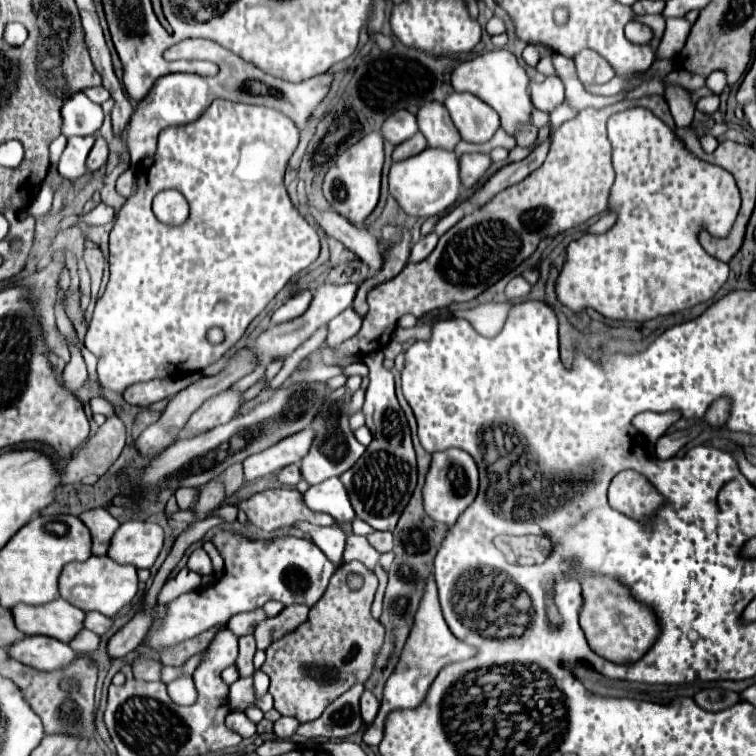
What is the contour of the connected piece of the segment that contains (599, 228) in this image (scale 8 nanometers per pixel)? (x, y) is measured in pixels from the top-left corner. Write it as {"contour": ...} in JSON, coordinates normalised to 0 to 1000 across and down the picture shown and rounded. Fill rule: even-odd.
{"contour":[[[800,280],[800,283],[790,291],[790,296],[784,296],[776,307],[800,307],[800,304],[806,304],[813,294],[816,294],[816,283],[811,283],[811,280]]]}

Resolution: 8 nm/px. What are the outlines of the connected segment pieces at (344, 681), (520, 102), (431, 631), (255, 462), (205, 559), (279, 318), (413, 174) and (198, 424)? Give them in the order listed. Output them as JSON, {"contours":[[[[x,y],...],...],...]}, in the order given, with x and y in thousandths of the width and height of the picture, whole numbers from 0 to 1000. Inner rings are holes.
{"contours":[[[[478,743],[454,746],[440,759],[427,791],[411,804],[406,823],[351,860],[353,873],[345,886],[358,897],[356,918],[361,921],[369,944],[388,947],[396,955],[419,952],[443,923],[456,918],[472,902],[483,905],[488,899],[509,844],[507,825],[491,815],[496,780],[499,762],[491,754]],[[464,757],[480,762],[483,770],[478,780],[467,783],[459,775],[459,762]],[[366,862],[374,862],[369,881],[364,881]]],[[[652,66],[642,69],[620,82],[610,82],[599,98],[597,111],[602,122],[623,122],[631,130],[636,130],[642,138],[647,138],[663,156],[665,172],[673,180],[684,180],[689,175],[689,167],[702,164],[702,148],[708,146],[700,127],[700,101],[694,90],[687,85],[687,79],[673,66]]],[[[567,762],[565,767],[565,780],[562,788],[557,791],[554,807],[549,812],[549,825],[544,831],[544,839],[538,844],[538,852],[533,857],[533,873],[528,876],[528,881],[522,884],[522,889],[515,894],[512,905],[509,905],[509,915],[507,915],[507,926],[504,926],[504,937],[501,944],[496,950],[496,955],[485,963],[480,979],[488,987],[501,987],[501,981],[507,979],[507,963],[509,963],[509,950],[515,947],[515,942],[520,939],[546,939],[552,934],[557,934],[557,929],[565,921],[565,913],[570,907],[570,902],[575,899],[575,894],[581,892],[581,886],[591,878],[591,876],[607,876],[607,873],[618,873],[628,865],[628,857],[618,854],[615,849],[604,847],[597,836],[594,828],[586,820],[583,804],[581,804],[581,794],[578,794],[578,778],[575,778],[575,767],[573,762]]],[[[406,566],[388,579],[382,577],[380,582],[364,587],[364,593],[356,593],[353,598],[345,598],[343,603],[329,603],[321,611],[321,627],[324,635],[337,635],[356,630],[358,624],[369,624],[372,619],[382,614],[396,614],[398,606],[409,598],[411,587],[417,582],[417,569]]],[[[261,725],[253,730],[250,735],[250,751],[266,762],[271,759],[282,759],[282,746],[279,746],[279,738],[274,735],[274,730],[269,725]]],[[[409,384],[393,386],[382,399],[377,399],[369,410],[361,413],[358,431],[366,431],[366,429],[374,429],[377,423],[390,423],[390,421],[401,418],[401,413],[406,413],[411,397],[414,397],[414,389]]],[[[562,196],[554,206],[544,206],[544,212],[520,214],[515,228],[515,254],[541,286],[567,288],[589,283],[610,254],[607,209],[602,201],[591,201],[586,196]]],[[[303,516],[282,524],[263,540],[263,545],[258,545],[250,553],[250,558],[245,561],[245,569],[250,574],[261,577],[261,574],[276,571],[279,566],[284,566],[290,561],[300,561],[300,556],[306,556],[313,548],[316,529],[319,529],[319,521],[303,519]]]]}

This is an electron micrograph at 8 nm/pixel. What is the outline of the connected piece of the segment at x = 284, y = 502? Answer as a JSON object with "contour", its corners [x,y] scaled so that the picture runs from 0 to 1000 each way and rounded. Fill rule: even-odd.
{"contour":[[[364,646],[343,651],[313,667],[329,690],[348,704],[366,704],[390,698],[393,690],[411,690],[417,696],[438,696],[443,688],[435,680],[414,677],[401,667],[401,653],[390,646]]]}

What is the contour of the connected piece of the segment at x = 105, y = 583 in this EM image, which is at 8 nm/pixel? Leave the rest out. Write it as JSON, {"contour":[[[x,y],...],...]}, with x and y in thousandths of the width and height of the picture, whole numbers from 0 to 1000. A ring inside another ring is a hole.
{"contour":[[[120,735],[112,743],[94,743],[83,751],[78,765],[78,788],[110,810],[134,810],[152,815],[181,786],[181,751],[173,746],[155,746],[144,735]]]}

